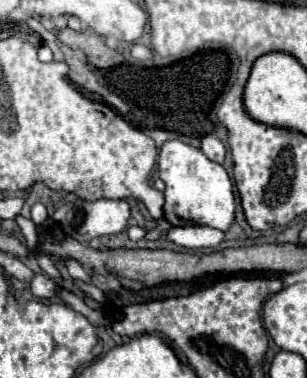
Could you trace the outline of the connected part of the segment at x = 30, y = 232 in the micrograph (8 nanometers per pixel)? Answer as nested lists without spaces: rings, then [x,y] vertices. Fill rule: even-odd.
[[[21,215],[16,217],[16,221],[19,225],[23,237],[25,238],[24,240],[26,241],[26,245],[28,248],[33,249],[37,244],[36,241],[38,240],[39,236],[37,226],[32,220],[24,218]]]

